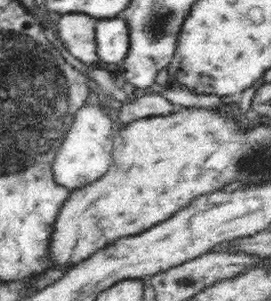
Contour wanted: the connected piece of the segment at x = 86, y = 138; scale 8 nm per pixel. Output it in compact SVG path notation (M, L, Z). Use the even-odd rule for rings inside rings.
M82 105L76 111L71 127L55 155L53 179L57 184L69 188L69 191L89 185L92 181L103 177L111 167L113 146L113 121L109 113L105 113L95 105Z

